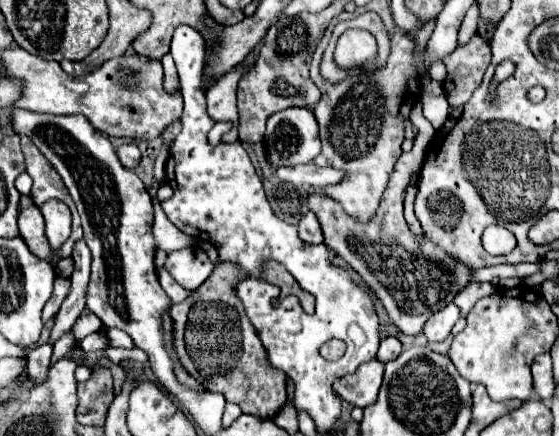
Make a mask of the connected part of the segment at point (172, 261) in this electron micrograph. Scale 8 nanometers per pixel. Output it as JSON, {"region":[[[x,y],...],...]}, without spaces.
{"region":[[[193,246],[179,252],[171,252],[165,268],[183,288],[195,290],[211,276],[215,266],[199,246]]]}

